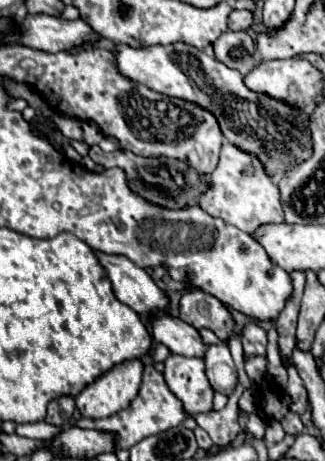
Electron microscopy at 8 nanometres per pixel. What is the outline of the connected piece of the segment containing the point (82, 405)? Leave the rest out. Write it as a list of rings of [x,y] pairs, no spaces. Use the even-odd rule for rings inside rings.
[[[132,359],[112,367],[92,385],[84,387],[74,399],[78,411],[86,419],[104,419],[126,409],[136,397],[142,383],[142,363]]]

